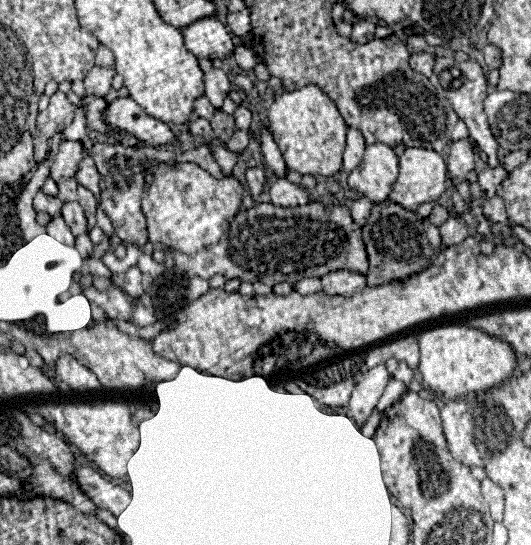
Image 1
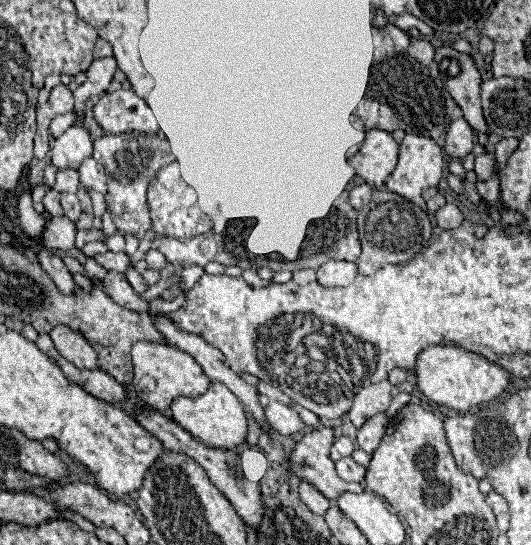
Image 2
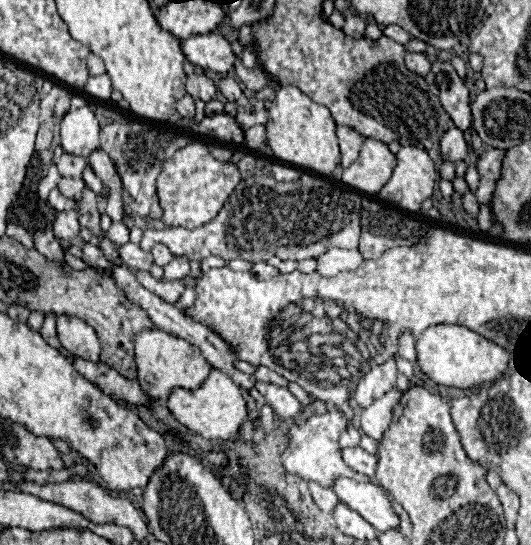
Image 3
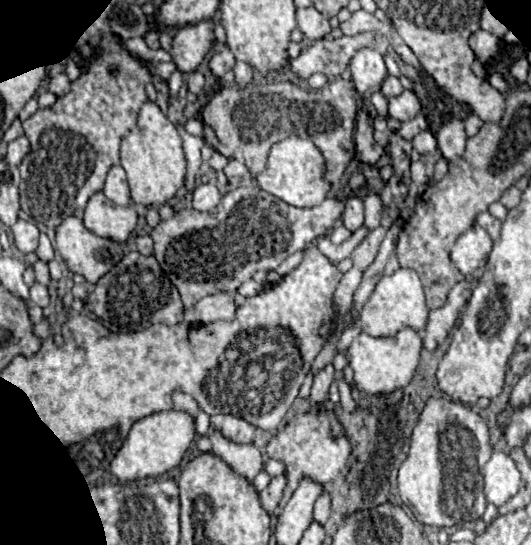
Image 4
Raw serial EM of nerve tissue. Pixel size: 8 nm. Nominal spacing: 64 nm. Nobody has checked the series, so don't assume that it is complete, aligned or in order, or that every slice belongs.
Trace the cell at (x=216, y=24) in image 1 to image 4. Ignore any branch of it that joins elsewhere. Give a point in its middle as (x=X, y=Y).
(x=189, y=45)

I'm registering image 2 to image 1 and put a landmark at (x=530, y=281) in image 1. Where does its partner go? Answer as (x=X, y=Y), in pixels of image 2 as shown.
(x=526, y=260)

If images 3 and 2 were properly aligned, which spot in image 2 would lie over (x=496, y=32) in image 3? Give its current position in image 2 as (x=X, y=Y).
(x=503, y=21)

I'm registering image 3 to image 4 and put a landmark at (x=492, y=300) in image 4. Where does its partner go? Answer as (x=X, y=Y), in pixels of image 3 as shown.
(x=81, y=397)

